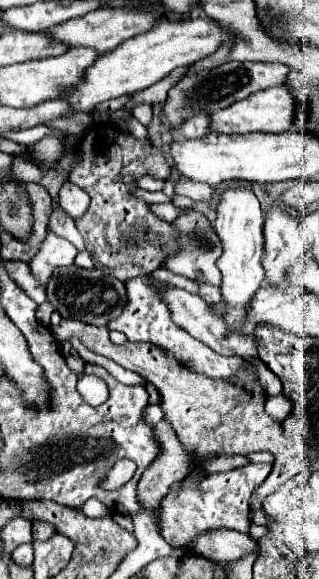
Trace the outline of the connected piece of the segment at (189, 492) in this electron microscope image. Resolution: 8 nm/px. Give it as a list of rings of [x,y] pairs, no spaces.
[[[249,463],[241,469],[205,477],[199,485],[195,485],[191,477],[173,485],[173,491],[161,503],[159,511],[165,541],[171,547],[190,548],[195,537],[208,530],[226,528],[249,533],[249,497],[255,487],[265,481],[269,471],[271,465],[267,463]]]

